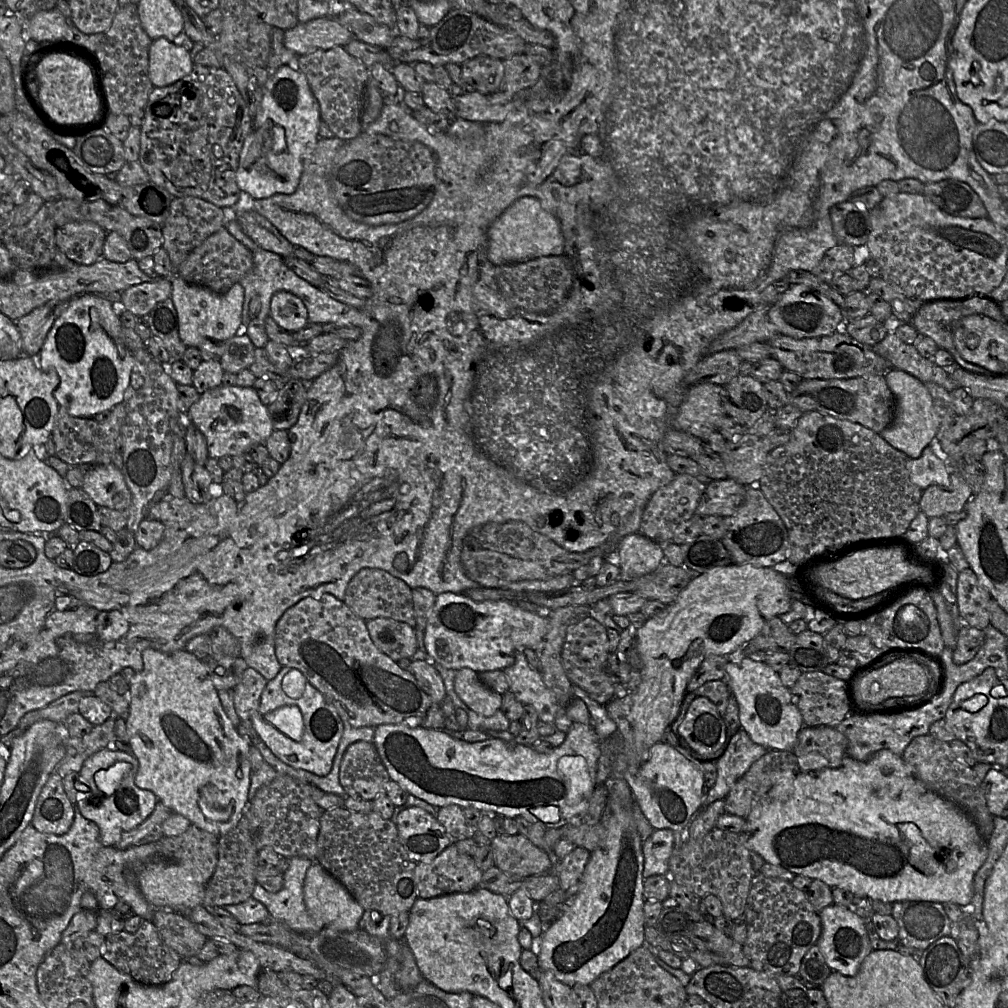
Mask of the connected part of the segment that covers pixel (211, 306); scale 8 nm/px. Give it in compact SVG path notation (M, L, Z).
M177 275L172 278L171 299L179 318L179 336L187 347L198 347L207 339L227 341L236 335L241 325L244 289L240 282L219 294L206 287L188 283Z

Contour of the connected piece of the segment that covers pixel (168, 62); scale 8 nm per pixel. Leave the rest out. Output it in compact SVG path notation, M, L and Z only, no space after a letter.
M165 38L152 41L148 72L154 87L165 87L188 75L194 67L189 51Z

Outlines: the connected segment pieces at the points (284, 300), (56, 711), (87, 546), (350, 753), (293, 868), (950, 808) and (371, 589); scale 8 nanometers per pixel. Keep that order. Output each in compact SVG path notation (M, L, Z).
M278 291L272 296L270 316L277 325L291 333L309 323L306 306L299 297L288 291Z
M75 691L53 701L45 707L27 712L19 721L17 728L26 730L32 724L40 720L51 720L64 723L74 713L79 712L81 699L86 695L92 695L93 691Z
M79 541L73 547L72 570L84 576L94 576L108 570L113 560L110 553L90 542Z
M357 741L343 755L339 780L347 795L372 801L385 794L390 777L373 742Z
M298 856L289 859L281 889L269 892L256 883L252 897L265 905L272 920L283 922L290 929L302 934L317 934L321 931L321 924L316 923L309 914L303 890L307 870L314 861Z
M888 749L879 750L866 761L857 761L847 756L838 768L816 772L798 772L782 778L753 807L746 821L746 846L751 852L760 855L766 863L782 867L796 876L820 880L831 888L848 890L858 897L888 903L925 900L939 903L952 902L961 907L968 907L973 896L974 875L988 854L986 839L975 822L963 810L923 785L912 774L902 756L896 755Z
M379 568L359 570L350 580L343 601L358 617L365 621L385 617L416 627L412 589L403 580L385 570Z

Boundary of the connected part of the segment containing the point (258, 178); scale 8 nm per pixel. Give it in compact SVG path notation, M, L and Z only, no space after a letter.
M285 64L272 73L264 87L260 107L252 117L252 131L239 157L236 182L254 199L274 194L292 194L300 181L304 161L312 155L320 139L320 108L306 76Z

